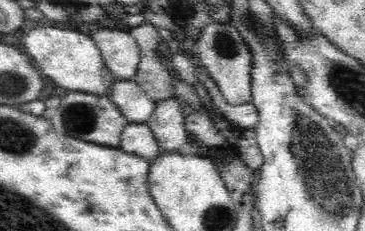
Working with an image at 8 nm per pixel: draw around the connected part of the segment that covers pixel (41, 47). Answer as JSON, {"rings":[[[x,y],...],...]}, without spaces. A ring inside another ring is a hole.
{"rings":[[[53,26],[27,27],[23,41],[24,53],[33,57],[35,65],[50,77],[56,85],[69,91],[87,92],[99,96],[110,94],[110,85],[115,82],[106,68],[100,49],[91,35],[78,30],[62,29]]]}

